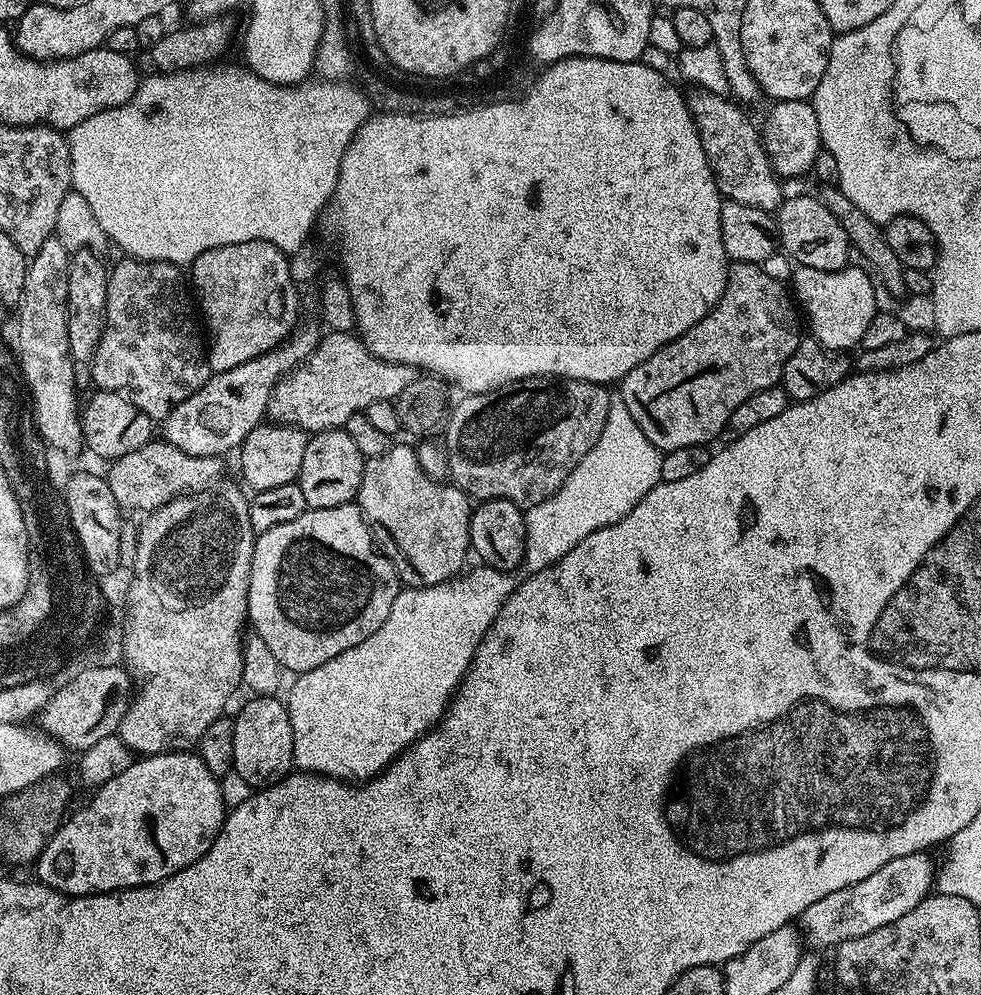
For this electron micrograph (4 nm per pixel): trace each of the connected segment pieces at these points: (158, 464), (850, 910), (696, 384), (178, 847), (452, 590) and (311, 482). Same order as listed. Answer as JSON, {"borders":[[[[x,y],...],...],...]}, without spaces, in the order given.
{"borders":[[[[153,438],[146,446],[138,446],[138,450],[130,450],[130,454],[122,454],[122,458],[111,461],[107,465],[106,482],[121,509],[147,514],[175,496],[195,494],[213,487],[221,479],[224,462],[219,456],[186,454],[163,438]]],[[[928,852],[902,854],[902,858],[886,862],[882,870],[874,870],[870,878],[862,878],[862,882],[854,882],[849,888],[834,890],[834,894],[826,894],[826,898],[818,898],[814,906],[804,911],[803,939],[809,945],[817,944],[820,948],[832,950],[850,938],[862,938],[862,934],[870,934],[870,930],[898,922],[902,914],[910,914],[910,910],[933,891],[934,860],[932,864],[930,857]]],[[[733,263],[729,267],[728,281],[724,287],[722,298],[718,303],[697,324],[690,326],[690,330],[686,330],[686,334],[682,334],[674,342],[663,344],[649,360],[642,362],[638,366],[634,366],[634,370],[630,370],[630,374],[626,374],[623,380],[619,381],[619,399],[626,402],[626,410],[630,410],[630,415],[634,417],[634,422],[638,422],[638,426],[642,429],[642,434],[646,434],[646,438],[650,438],[650,442],[654,442],[654,446],[659,448],[661,453],[678,450],[678,446],[711,445],[711,440],[719,432],[721,434],[727,429],[728,419],[731,418],[734,410],[737,410],[738,406],[741,406],[742,402],[746,402],[751,395],[758,394],[759,391],[766,390],[768,387],[779,385],[783,381],[786,362],[790,358],[790,354],[794,354],[794,350],[798,350],[802,339],[800,322],[802,326],[797,305],[794,303],[789,289],[781,281],[770,278],[770,274],[766,274],[766,270],[761,265]]],[[[192,750],[163,752],[157,756],[133,759],[126,766],[126,770],[122,770],[122,774],[110,778],[110,782],[95,789],[89,796],[92,797],[89,798],[88,805],[78,809],[73,816],[71,813],[61,823],[60,827],[56,829],[56,833],[49,838],[48,845],[42,850],[42,854],[34,862],[35,879],[46,885],[47,888],[58,890],[64,896],[97,896],[99,892],[120,892],[124,888],[141,888],[147,884],[162,882],[167,876],[173,876],[178,870],[198,862],[198,858],[202,858],[202,854],[206,854],[206,850],[210,850],[210,846],[216,841],[216,835],[220,832],[220,827],[224,824],[226,815],[220,780],[214,774],[210,774],[210,770],[206,770],[206,762],[202,762],[202,758]]],[[[460,579],[429,588],[405,587],[394,598],[386,622],[366,642],[358,642],[358,646],[338,654],[338,658],[330,658],[330,662],[293,679],[296,681],[292,689],[291,684],[287,689],[286,703],[294,734],[292,763],[299,771],[345,782],[367,782],[444,719],[482,638],[492,625],[488,604],[496,606],[502,600],[490,585],[476,580],[467,584]]],[[[344,428],[309,435],[298,481],[302,494],[306,494],[308,508],[333,508],[353,503],[360,491],[365,463],[366,457],[354,446],[354,438],[350,438]]]]}

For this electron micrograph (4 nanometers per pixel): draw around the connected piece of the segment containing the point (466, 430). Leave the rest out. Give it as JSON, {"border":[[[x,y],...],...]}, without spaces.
{"border":[[[531,376],[529,380],[513,380],[511,384],[503,384],[489,392],[461,395],[461,400],[456,400],[451,409],[447,429],[442,436],[451,483],[476,502],[509,500],[524,510],[546,502],[598,442],[613,399],[608,392],[605,385],[585,380]]]}

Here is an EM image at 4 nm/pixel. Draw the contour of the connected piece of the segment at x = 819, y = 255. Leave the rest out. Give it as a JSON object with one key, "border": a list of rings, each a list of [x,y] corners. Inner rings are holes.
{"border":[[[789,195],[775,213],[778,244],[795,263],[815,270],[838,271],[850,264],[850,245],[846,230],[838,226],[838,218],[826,210],[815,195]]]}

